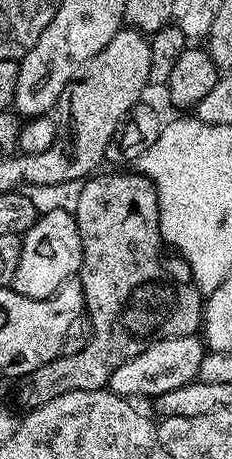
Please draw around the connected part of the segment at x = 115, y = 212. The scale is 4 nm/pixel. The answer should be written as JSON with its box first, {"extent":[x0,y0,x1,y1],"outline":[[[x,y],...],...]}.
{"extent":[17,171,204,410],"outline":[[[137,171],[110,172],[114,173],[99,172],[83,182],[80,203],[73,213],[82,240],[80,280],[86,300],[84,313],[94,324],[94,338],[83,349],[59,355],[56,360],[44,363],[44,367],[25,373],[17,382],[19,410],[44,407],[44,403],[52,403],[52,399],[60,399],[60,395],[68,395],[68,391],[105,389],[110,384],[112,371],[128,363],[128,359],[136,359],[150,342],[195,335],[202,328],[204,295],[196,287],[186,260],[167,252],[168,246],[160,231],[160,207],[154,183]]]}

